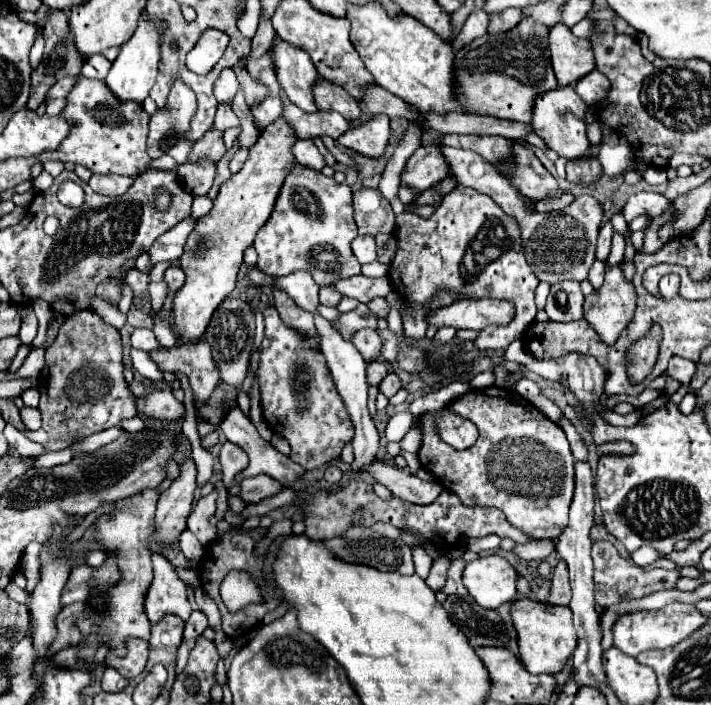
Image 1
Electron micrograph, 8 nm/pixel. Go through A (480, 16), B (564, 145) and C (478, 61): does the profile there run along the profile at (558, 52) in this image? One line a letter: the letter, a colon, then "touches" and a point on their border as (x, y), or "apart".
A: apart
B: touches (565, 85)
C: touches (549, 57)

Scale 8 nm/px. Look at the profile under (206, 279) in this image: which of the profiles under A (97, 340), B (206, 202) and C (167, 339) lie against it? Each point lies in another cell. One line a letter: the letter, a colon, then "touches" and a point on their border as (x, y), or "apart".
A: apart
B: touches (208, 211)
C: touches (173, 329)

